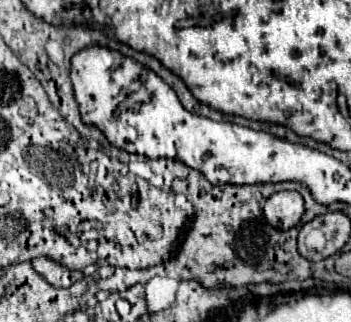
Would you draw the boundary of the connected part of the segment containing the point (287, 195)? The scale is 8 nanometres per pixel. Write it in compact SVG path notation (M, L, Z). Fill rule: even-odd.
M298 191L274 193L264 205L266 221L280 231L288 231L288 227L296 227L302 215L304 215L304 199Z

